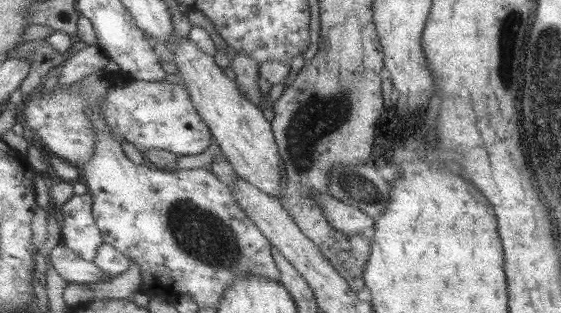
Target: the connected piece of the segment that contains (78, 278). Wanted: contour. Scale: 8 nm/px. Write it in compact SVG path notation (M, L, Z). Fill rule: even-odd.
M63 240L52 250L50 261L56 271L69 283L93 284L106 280L106 272L100 265L84 259Z

